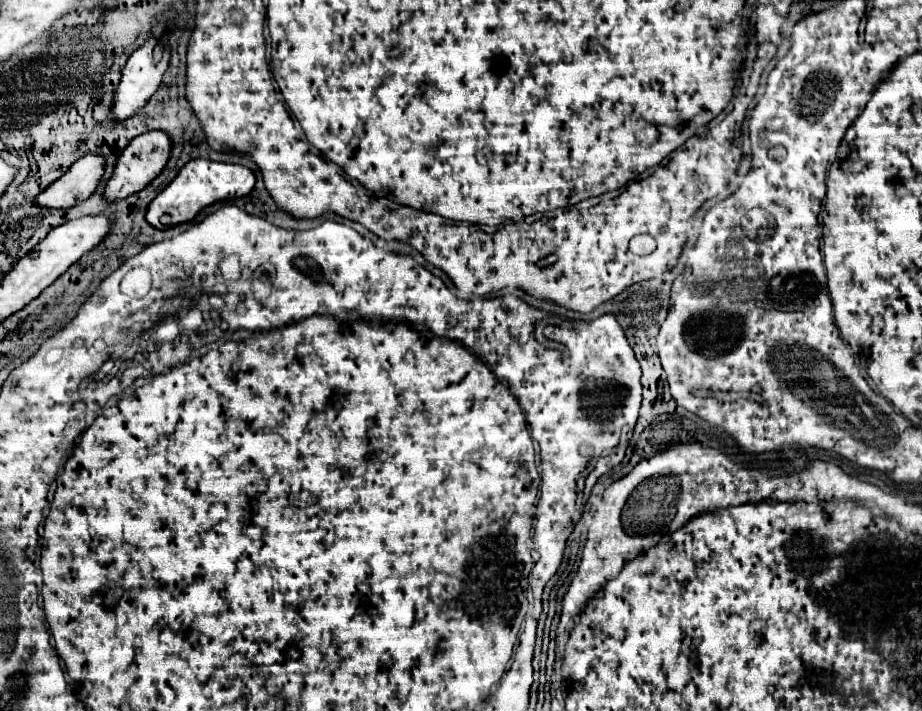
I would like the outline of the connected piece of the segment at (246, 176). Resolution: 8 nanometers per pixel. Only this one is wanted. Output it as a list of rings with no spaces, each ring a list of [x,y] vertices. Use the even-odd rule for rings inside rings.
[[[204,158],[190,160],[178,176],[150,202],[146,220],[154,228],[170,228],[174,224],[190,222],[194,216],[204,210],[206,206],[220,202],[220,200],[230,200],[230,198],[244,198],[254,190],[256,178],[250,168],[240,166],[240,164],[224,164],[224,162],[212,162]]]

